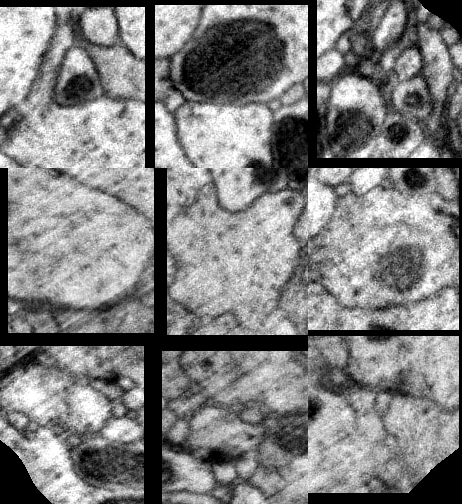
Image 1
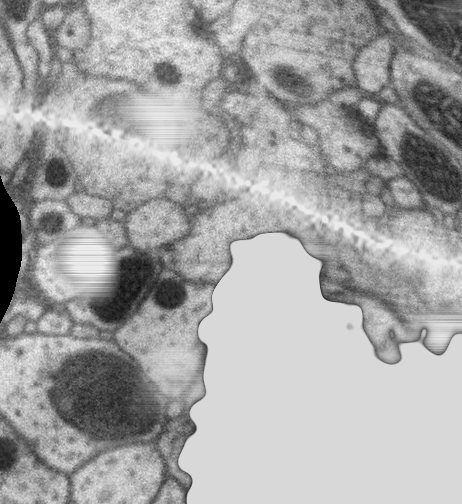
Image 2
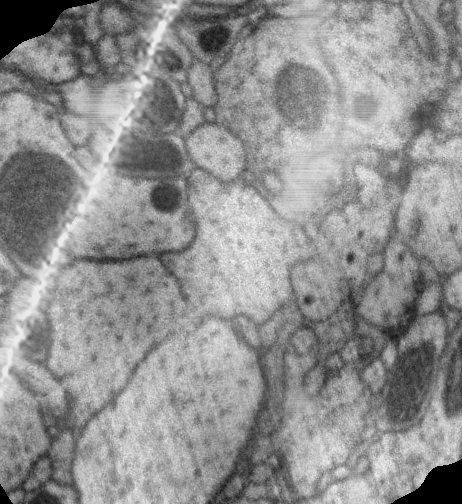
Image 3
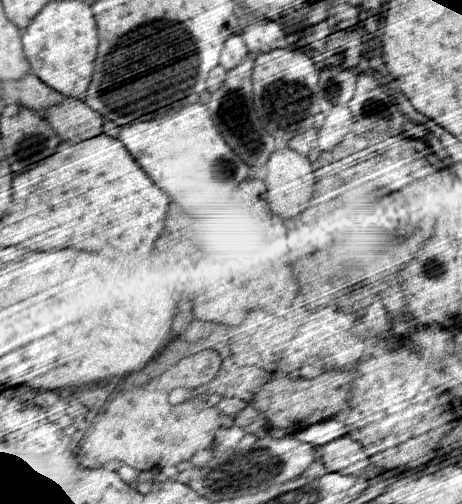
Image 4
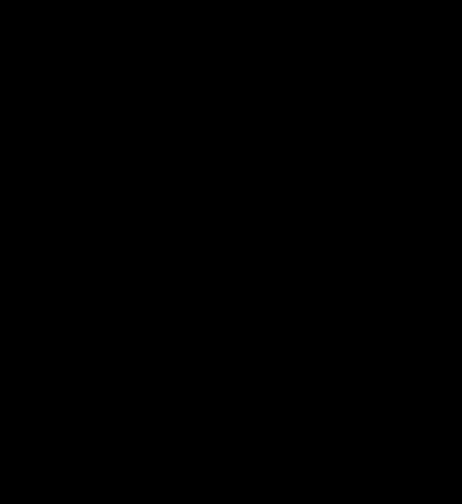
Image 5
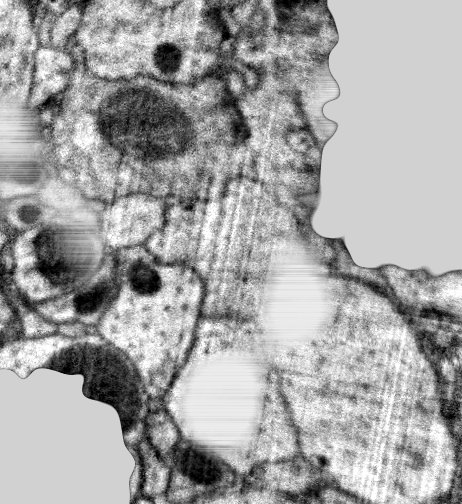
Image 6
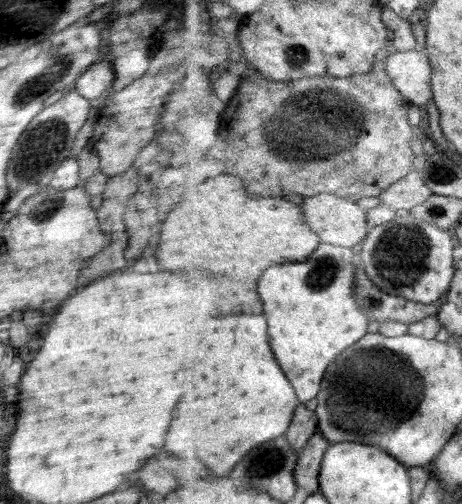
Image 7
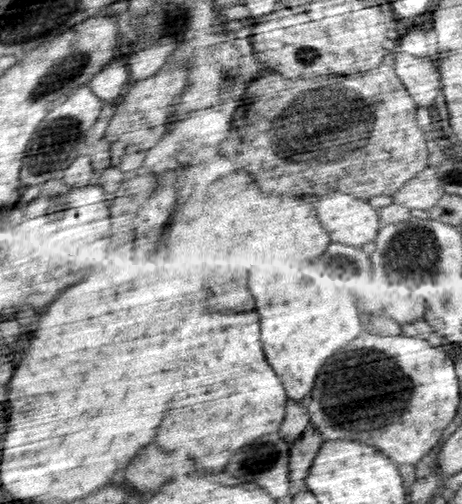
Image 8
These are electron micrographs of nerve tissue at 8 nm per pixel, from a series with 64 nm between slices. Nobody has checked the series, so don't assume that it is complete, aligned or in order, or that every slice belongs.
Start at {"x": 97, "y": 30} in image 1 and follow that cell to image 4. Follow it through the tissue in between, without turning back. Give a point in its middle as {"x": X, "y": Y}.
{"x": 35, "y": 96}

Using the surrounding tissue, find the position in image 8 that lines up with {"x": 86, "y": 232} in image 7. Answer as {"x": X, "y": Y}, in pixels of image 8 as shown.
{"x": 95, "y": 234}

